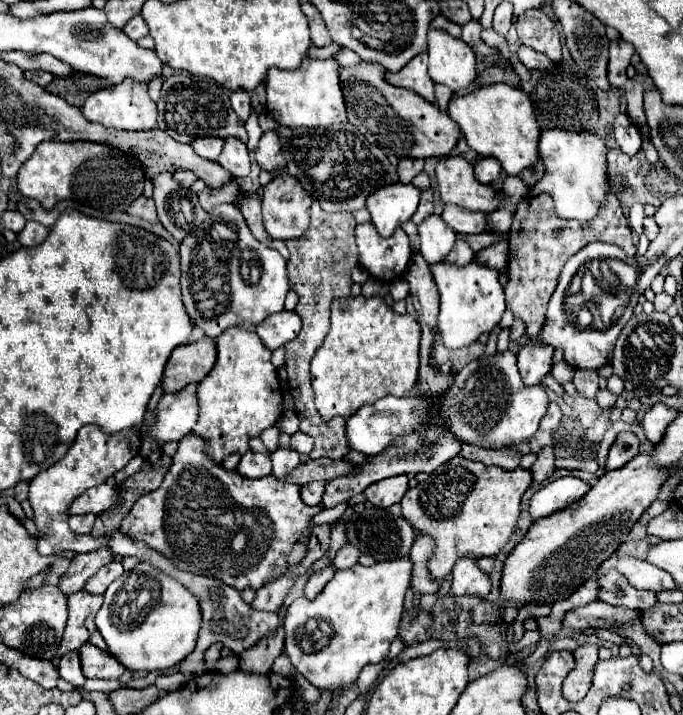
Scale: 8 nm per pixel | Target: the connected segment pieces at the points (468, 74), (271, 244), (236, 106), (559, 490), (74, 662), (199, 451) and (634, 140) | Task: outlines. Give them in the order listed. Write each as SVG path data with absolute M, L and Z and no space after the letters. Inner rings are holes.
M431 28L429 42L429 76L435 84L445 84L453 92L467 88L475 80L475 54L449 32Z
M251 192L247 194L247 198L239 204L239 210L241 214L245 216L247 220L247 226L251 228L251 234L261 242L261 244L267 244L267 248L275 248L285 260L289 258L289 250L285 246L285 242L279 242L279 240L273 240L265 228L263 228L263 222L261 222L261 194L259 192Z
M233 90L231 92L233 110L243 122L249 118L249 112L251 112L251 94L253 92L249 92L249 90Z
M557 478L533 494L529 500L529 514L533 520L551 516L583 498L589 488L591 486L579 478Z
M67 652L61 656L61 662L59 662L59 676L67 682L71 682L73 686L83 686L85 684L85 676L83 676L83 670L81 670L81 660L79 660L79 654L77 652Z
M191 434L179 442L179 450L173 456L173 464L163 484L157 490L141 496L133 504L131 512L123 518L119 530L125 536L141 540L149 548L167 556L179 570L199 576L213 576L237 590L259 590L267 582L279 578L281 572L285 572L287 556L299 542L299 534L321 510L321 506L307 506L301 500L297 484L277 480L275 476L247 480L239 476L237 470L227 472L221 466L215 466L203 452L203 440Z
M625 112L617 114L615 124L613 124L613 132L615 132L617 144L621 146L621 150L627 156L633 156L633 154L637 154L641 150L641 132L639 132L639 126L635 126Z

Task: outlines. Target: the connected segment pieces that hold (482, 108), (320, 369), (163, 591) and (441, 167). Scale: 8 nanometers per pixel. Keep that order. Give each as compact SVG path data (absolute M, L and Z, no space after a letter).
M501 82L489 84L461 98L453 98L449 102L447 114L459 124L467 144L481 156L497 158L509 176L517 176L521 170L537 162L539 124L525 90Z
M347 296L331 302L331 328L323 346L311 360L311 384L315 392L315 406L323 420L335 416L353 416L363 404L371 404L383 396L407 396L417 384L419 376L419 342L421 326L411 314L393 312L381 296Z
M139 562L133 570L125 570L123 576L119 576L107 590L105 590L105 602L101 610L97 612L95 624L101 636L105 638L109 652L129 670L167 670L179 662L183 662L197 644L199 628L203 622L203 614L199 608L199 602L195 596L183 588L175 578L167 576L165 572L159 572L159 568Z
M449 156L437 160L437 184L443 202L459 204L475 212L493 212L499 208L497 190L475 180L473 166L463 156Z

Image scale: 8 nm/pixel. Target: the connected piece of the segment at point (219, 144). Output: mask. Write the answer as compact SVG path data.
M197 138L193 140L193 150L207 158L207 160L217 160L217 156L221 154L221 148L223 148L223 140L221 138Z

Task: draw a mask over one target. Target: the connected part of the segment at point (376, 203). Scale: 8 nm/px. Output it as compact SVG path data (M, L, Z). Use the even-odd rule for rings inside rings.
M391 184L375 190L367 198L367 210L371 212L371 222L383 238L389 238L395 228L407 222L419 204L419 190L413 184Z

